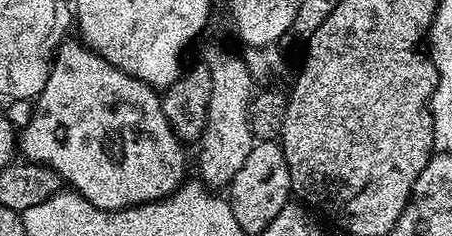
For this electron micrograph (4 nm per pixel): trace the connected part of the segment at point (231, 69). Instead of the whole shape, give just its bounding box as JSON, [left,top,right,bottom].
[197,43,257,188]

